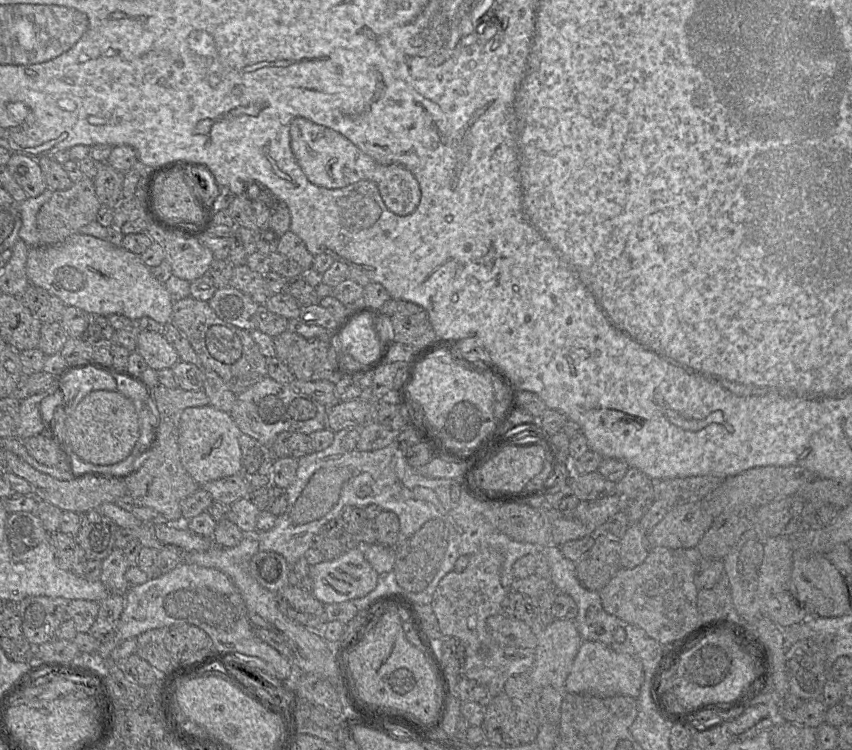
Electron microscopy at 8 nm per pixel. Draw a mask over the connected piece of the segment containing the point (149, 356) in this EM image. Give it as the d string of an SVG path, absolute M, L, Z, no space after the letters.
M142 330L138 335L136 351L144 358L147 365L158 371L172 368L180 357L175 348L161 332Z

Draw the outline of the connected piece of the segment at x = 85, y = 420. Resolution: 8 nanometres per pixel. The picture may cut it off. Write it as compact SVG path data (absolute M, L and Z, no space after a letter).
M94 390L87 394L78 405L69 413L66 422L65 422L65 446L70 446L74 453L76 453L82 459L95 464L95 465L112 465L119 463L126 459L130 453L132 452L135 444L137 443L140 437L140 427L139 427L139 419L134 403L127 398L125 395L120 393L118 390Z

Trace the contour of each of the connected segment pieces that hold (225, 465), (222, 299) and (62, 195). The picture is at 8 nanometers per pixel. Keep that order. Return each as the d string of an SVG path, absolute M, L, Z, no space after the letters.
M210 404L188 407L183 411L179 430L180 460L185 470L199 486L240 473L239 437L241 433L230 413L219 410Z
M217 288L208 303L222 320L248 331L257 329L259 304L237 288Z
M84 177L73 183L67 190L54 191L51 198L41 207L36 217L36 227L40 238L40 246L53 246L62 243L69 236L96 220L101 207L94 180Z

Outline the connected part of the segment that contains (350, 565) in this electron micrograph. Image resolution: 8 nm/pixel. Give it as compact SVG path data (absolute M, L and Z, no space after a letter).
M362 546L347 549L334 560L324 560L311 566L308 576L313 580L312 594L323 604L364 597L374 590L378 583L379 574L365 558Z

